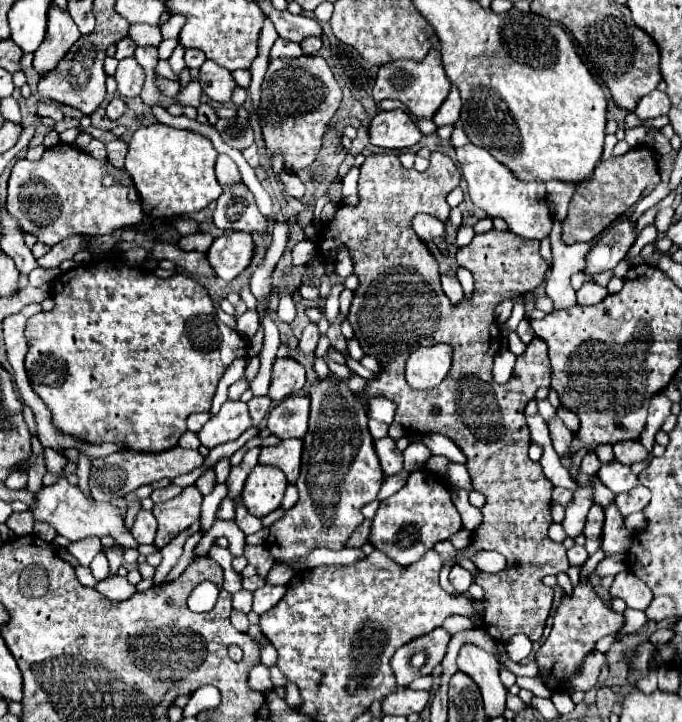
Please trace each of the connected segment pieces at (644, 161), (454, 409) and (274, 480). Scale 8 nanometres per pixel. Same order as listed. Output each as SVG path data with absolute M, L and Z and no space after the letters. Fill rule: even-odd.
M636 146L624 156L608 158L606 162L600 162L594 174L586 178L572 196L568 216L562 224L562 242L576 244L576 242L594 240L616 218L620 218L634 202L638 202L648 186L656 186L658 182L660 176L658 176L656 152L650 146Z
M434 152L430 156L430 166L424 172L418 172L416 168L406 170L398 156L394 154L382 154L382 156L368 156L366 162L360 168L360 180L358 180L358 204L348 206L340 204L336 210L336 216L332 222L324 226L324 232L318 232L318 252L324 260L336 260L342 246L348 248L350 258L354 262L354 276L358 276L358 288L354 290L354 302L350 306L350 324L354 328L354 336L360 342L362 350L368 356L374 356L382 364L382 372L378 372L374 378L366 380L366 390L358 396L358 402L364 410L370 408L368 398L388 398L396 404L394 422L404 426L406 430L418 430L422 434L444 434L448 436L468 458L466 468L470 472L474 490L482 492L486 496L486 504L482 508L484 520L480 528L474 530L474 548L480 550L496 550L506 556L508 568L500 574L484 574L478 572L474 582L480 584L486 592L484 596L484 627L486 631L498 642L508 642L514 634L526 634L532 642L536 642L542 632L546 618L550 614L553 588L546 588L542 584L542 578L546 574L558 574L568 570L568 558L566 548L562 544L556 544L548 538L548 526L554 522L550 516L550 496L552 486L548 486L548 478L544 476L539 462L532 461L528 456L528 426L524 418L526 404L534 398L536 390L542 386L548 386L550 380L550 364L546 354L546 344L540 338L534 338L526 352L516 358L514 374L506 384L496 384L492 378L492 360L494 354L500 348L500 326L494 318L494 308L506 300L506 298L518 298L526 292L532 292L538 284L544 282L548 262L540 256L538 240L524 240L516 234L490 230L484 234L476 234L465 247L459 248L456 253L456 261L464 268L468 268L474 276L474 292L468 302L452 304L446 294L440 290L440 278L438 278L438 262L430 248L412 232L412 218L420 212L436 217L441 221L447 221L451 208L446 204L446 196L450 190L454 190L460 182L460 172L456 164L440 152ZM434 344L448 344L452 346L452 368L450 373L442 381L440 386L432 390L414 390L404 380L404 360L420 346L434 346ZM432 408L440 408L442 412L438 416L432 414ZM496 626L498 630L490 631L488 627Z
M258 464L250 472L242 490L242 500L248 512L254 514L256 518L264 518L272 510L280 508L286 484L288 480L278 468Z

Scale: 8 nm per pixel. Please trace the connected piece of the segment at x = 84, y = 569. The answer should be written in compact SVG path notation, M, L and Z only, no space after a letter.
M78 566L78 568L76 568L76 576L78 576L80 584L84 584L84 586L94 588L94 586L98 584L98 580L92 576L92 572L90 572L88 566Z

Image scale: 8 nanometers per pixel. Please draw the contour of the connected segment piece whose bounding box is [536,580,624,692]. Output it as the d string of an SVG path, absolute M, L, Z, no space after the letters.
M580 580L580 584L574 588L572 596L564 596L558 612L554 616L552 632L546 638L546 642L536 652L536 662L540 666L538 678L552 690L562 692L562 684L572 680L576 674L580 674L580 666L584 658L596 650L596 642L604 636L616 634L624 624L624 616L616 614L606 606L590 588L588 580Z

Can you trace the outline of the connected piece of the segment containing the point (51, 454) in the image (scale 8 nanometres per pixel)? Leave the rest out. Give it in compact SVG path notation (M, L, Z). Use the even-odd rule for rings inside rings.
M44 447L44 457L46 470L48 470L48 472L52 472L52 474L62 474L67 463L65 457L48 447Z

